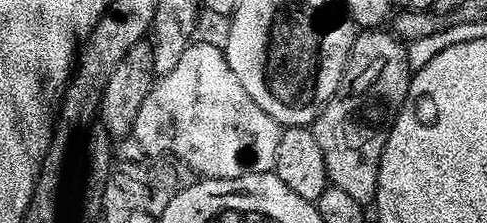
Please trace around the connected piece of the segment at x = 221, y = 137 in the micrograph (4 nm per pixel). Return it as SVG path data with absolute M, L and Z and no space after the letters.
M192 41L187 46L185 53L181 53L181 61L177 61L177 65L173 67L169 74L156 78L155 84L149 89L149 97L145 97L145 101L141 101L141 109L137 111L137 121L133 121L133 129L131 130L133 139L139 143L145 154L168 156L178 160L183 165L188 163L196 171L196 176L205 179L232 179L253 173L274 172L275 162L277 161L277 147L281 145L284 128L273 117L269 117L269 113L265 113L265 109L261 109L261 105L257 105L257 101L253 101L253 97L249 97L249 93L245 91L245 85L241 83L241 77L237 77L237 73L233 73L233 69L229 67L226 50L220 44L218 47L215 43L199 42Z

